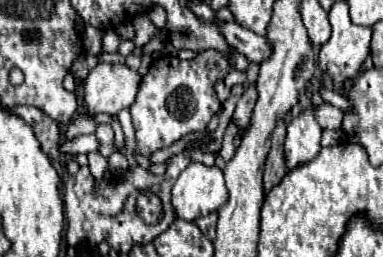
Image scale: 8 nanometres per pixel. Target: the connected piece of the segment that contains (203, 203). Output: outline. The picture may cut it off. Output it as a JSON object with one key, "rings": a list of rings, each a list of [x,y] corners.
{"rings":[[[192,162],[176,180],[172,206],[178,218],[192,222],[204,214],[216,212],[228,198],[224,176],[218,166]]]}

